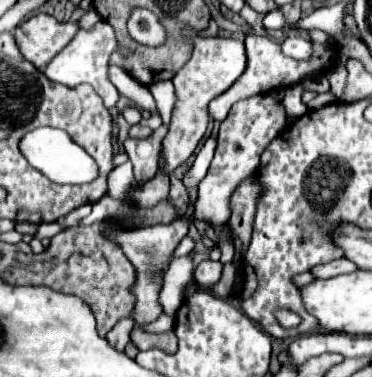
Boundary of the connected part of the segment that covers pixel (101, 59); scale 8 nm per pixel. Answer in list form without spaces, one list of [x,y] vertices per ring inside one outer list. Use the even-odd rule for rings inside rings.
[[[100,21],[92,29],[80,29],[76,33],[74,41],[70,41],[70,47],[62,49],[62,53],[58,53],[58,57],[54,57],[54,61],[50,61],[50,65],[46,67],[44,73],[46,73],[46,77],[50,77],[50,81],[58,81],[58,83],[62,83],[66,87],[78,87],[82,83],[92,85],[94,91],[102,97],[106,109],[112,109],[112,107],[116,107],[120,95],[118,95],[116,87],[110,83],[110,79],[108,79],[108,59],[118,49],[126,57],[132,55],[130,49],[118,45],[114,29],[110,25],[106,25],[106,21]]]

